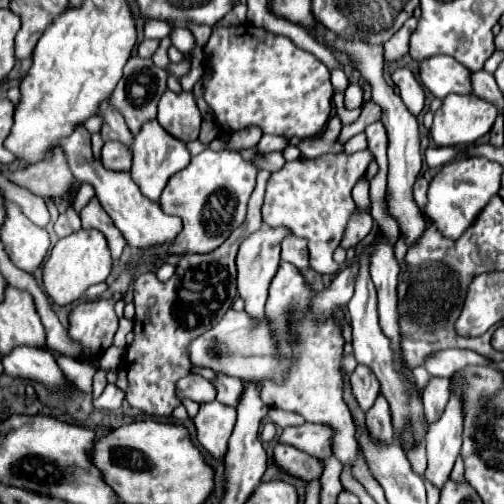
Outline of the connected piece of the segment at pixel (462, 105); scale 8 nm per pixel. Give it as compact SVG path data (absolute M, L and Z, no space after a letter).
M449 94L443 98L441 108L433 114L433 126L431 126L431 140L437 146L459 146L459 144L471 144L477 138L489 134L493 122L497 118L497 108L477 96L461 96L461 94Z

